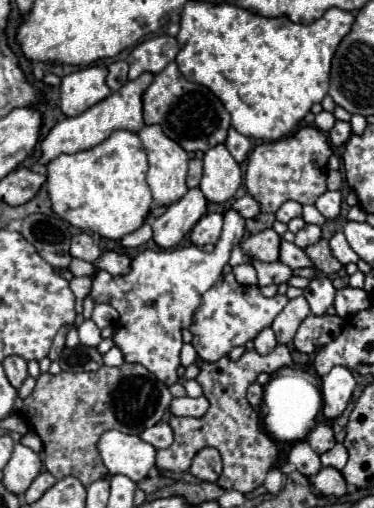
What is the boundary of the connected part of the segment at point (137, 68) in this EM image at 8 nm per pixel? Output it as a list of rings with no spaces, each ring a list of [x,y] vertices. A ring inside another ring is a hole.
[[[159,35],[139,43],[127,57],[129,63],[129,79],[137,79],[141,73],[151,71],[159,73],[175,59],[179,51],[179,43],[171,35]]]

